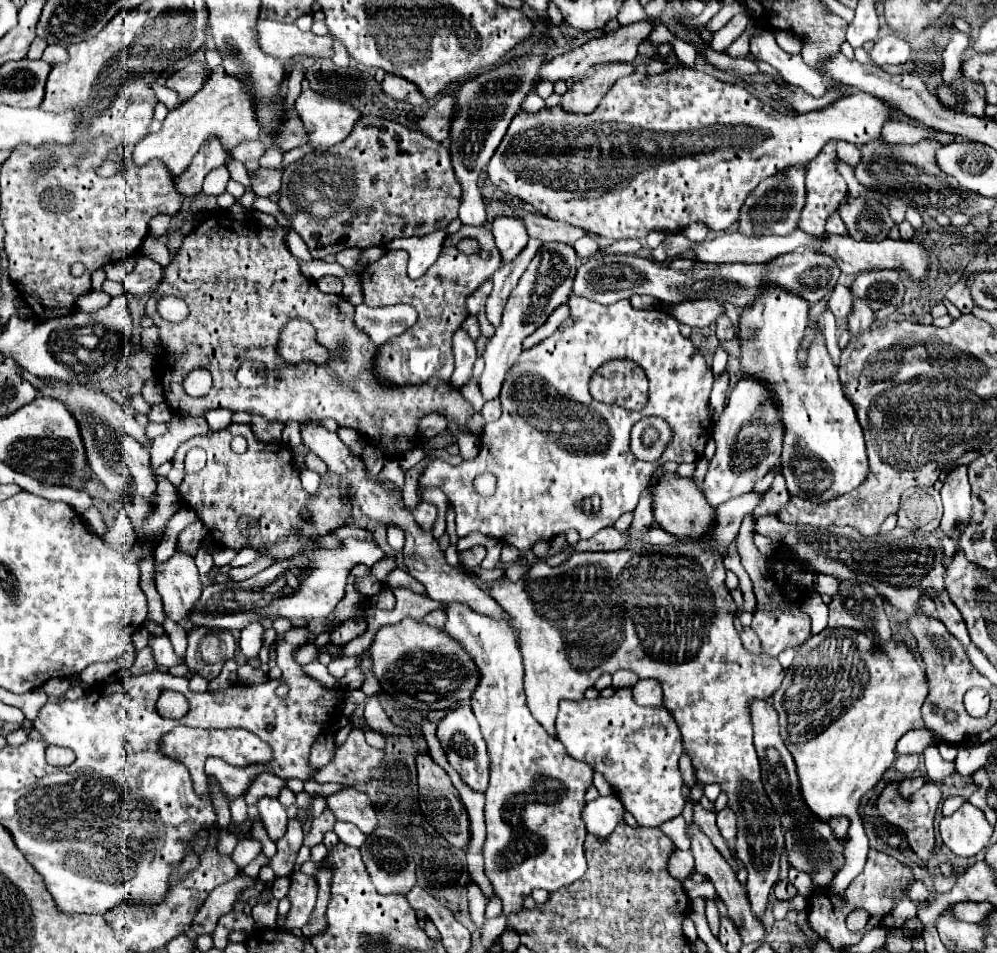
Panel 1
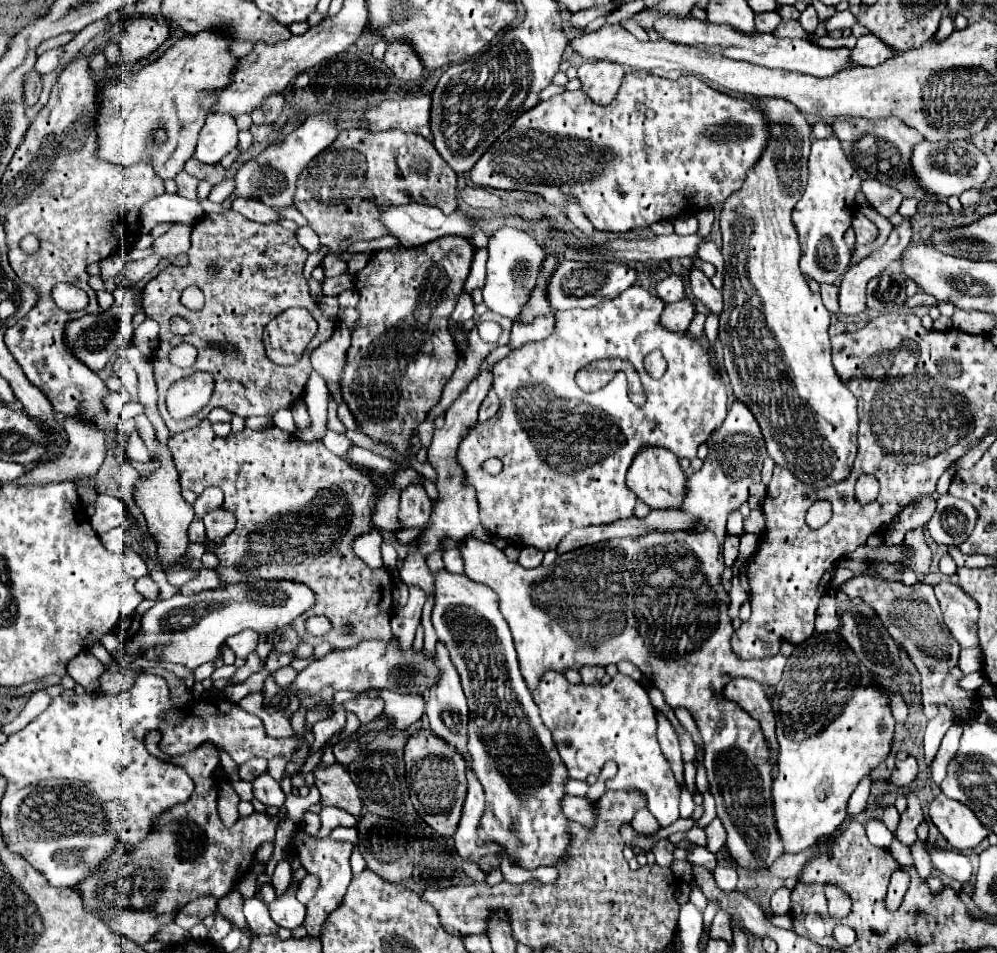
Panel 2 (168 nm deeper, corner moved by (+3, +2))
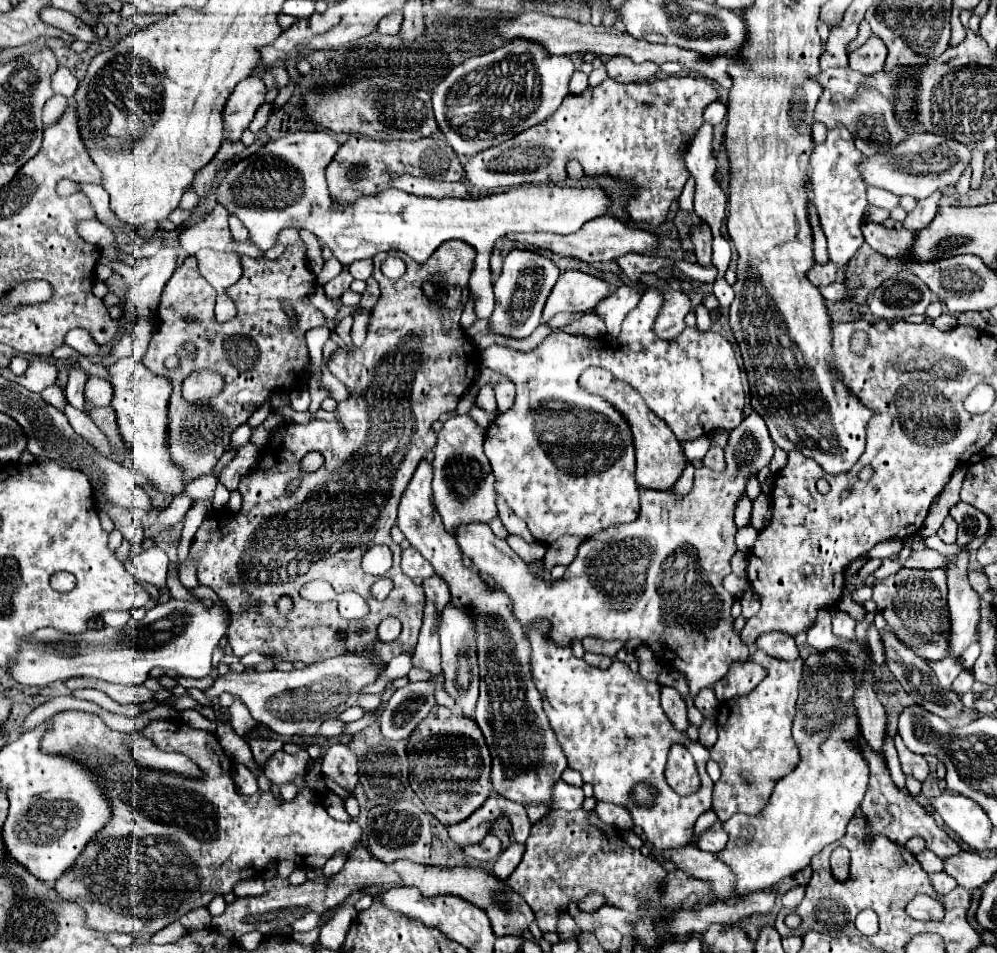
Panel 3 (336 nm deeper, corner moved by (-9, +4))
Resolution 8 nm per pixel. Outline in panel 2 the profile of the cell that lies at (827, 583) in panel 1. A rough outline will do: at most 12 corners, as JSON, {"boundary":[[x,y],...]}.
{"boundary":[[857,575],[839,587],[871,605],[937,703],[975,717],[979,691],[959,687],[959,643],[931,625],[933,587]]}

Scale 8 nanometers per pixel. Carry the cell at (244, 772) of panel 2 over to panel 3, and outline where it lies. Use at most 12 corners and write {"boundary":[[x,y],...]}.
{"boundary":[[257,737],[249,741],[253,757],[265,765],[283,741]]}

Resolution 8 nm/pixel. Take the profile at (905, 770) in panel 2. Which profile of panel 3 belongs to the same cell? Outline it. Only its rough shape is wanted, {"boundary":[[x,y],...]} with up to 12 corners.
{"boundary":[[899,735],[899,751],[903,773],[925,781],[929,765],[925,757],[909,751]]}

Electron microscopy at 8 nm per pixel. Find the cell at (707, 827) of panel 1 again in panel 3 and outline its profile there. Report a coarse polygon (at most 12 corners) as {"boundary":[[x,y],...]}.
{"boundary":[[661,687],[661,707],[669,719],[687,731],[687,705],[679,691]]}

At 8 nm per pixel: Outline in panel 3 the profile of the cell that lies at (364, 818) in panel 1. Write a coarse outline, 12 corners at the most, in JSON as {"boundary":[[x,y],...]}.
{"boundary":[[347,745],[321,757],[327,779],[347,791],[357,785],[357,757]]}

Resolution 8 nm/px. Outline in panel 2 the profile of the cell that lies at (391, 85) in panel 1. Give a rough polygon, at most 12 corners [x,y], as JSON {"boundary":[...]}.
{"boundary":[[389,43],[383,63],[403,83],[425,73],[407,45]]}

